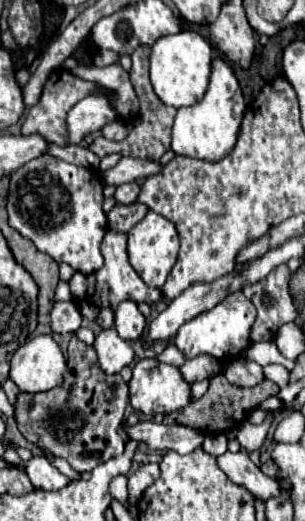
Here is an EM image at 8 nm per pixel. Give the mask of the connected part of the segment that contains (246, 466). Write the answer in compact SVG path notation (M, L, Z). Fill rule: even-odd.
M226 452L224 456L218 458L218 466L222 468L222 472L238 486L244 486L248 492L254 494L254 498L260 498L262 502L266 502L268 498L274 498L276 494L280 494L280 484L276 482L276 478L266 476L250 458L248 452Z

